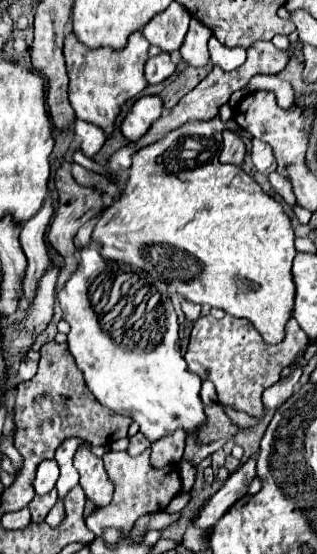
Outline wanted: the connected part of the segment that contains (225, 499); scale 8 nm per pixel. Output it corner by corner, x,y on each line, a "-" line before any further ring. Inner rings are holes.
255,455
249,457
233,475
229,475
229,479
225,481
225,485
209,499
209,503
203,507
199,519
195,521
195,527
199,529
211,529
225,513
227,509
237,501
241,499
243,495
247,495
247,489
249,489
249,483
255,479
257,475
257,459

